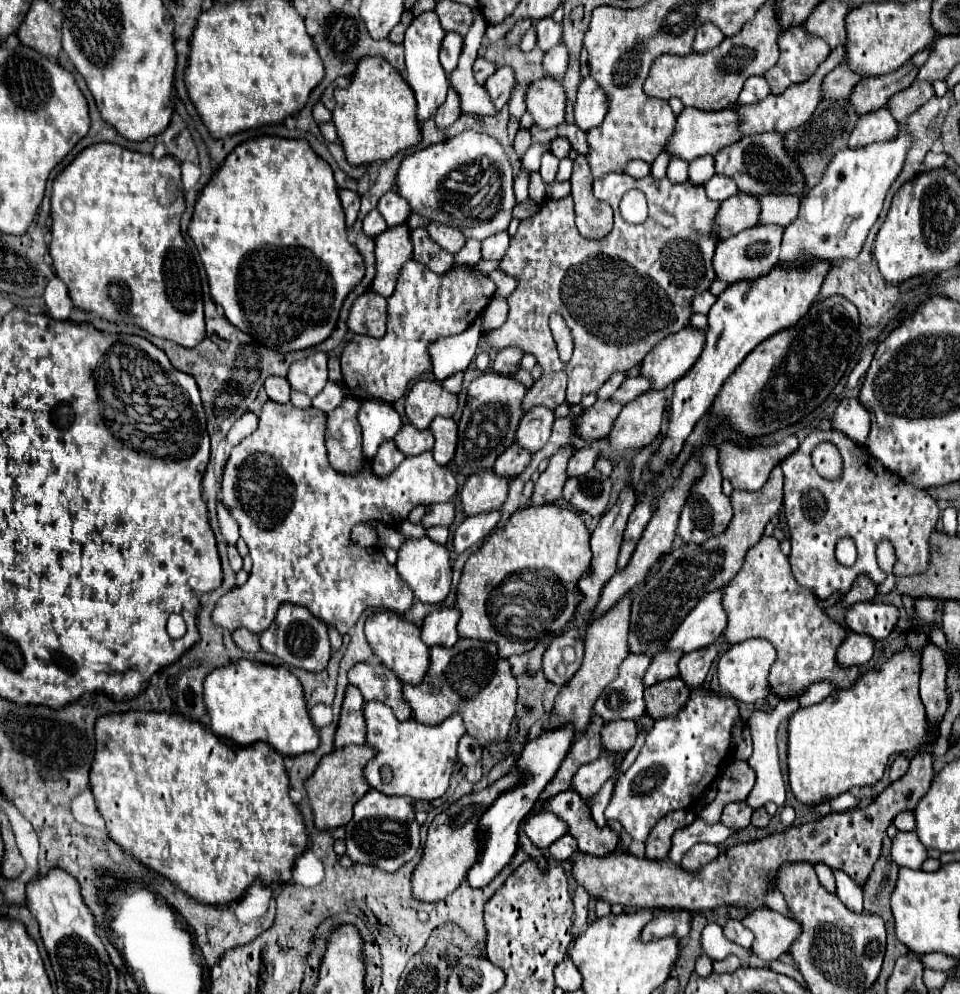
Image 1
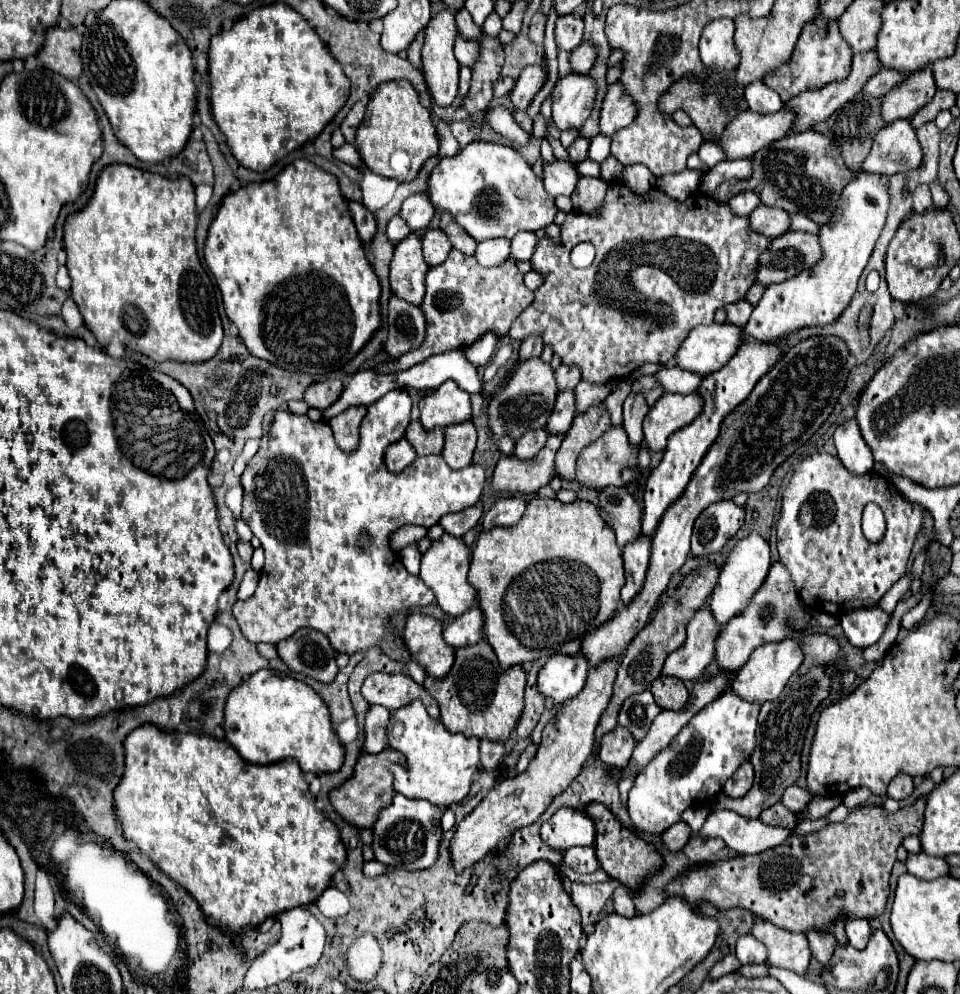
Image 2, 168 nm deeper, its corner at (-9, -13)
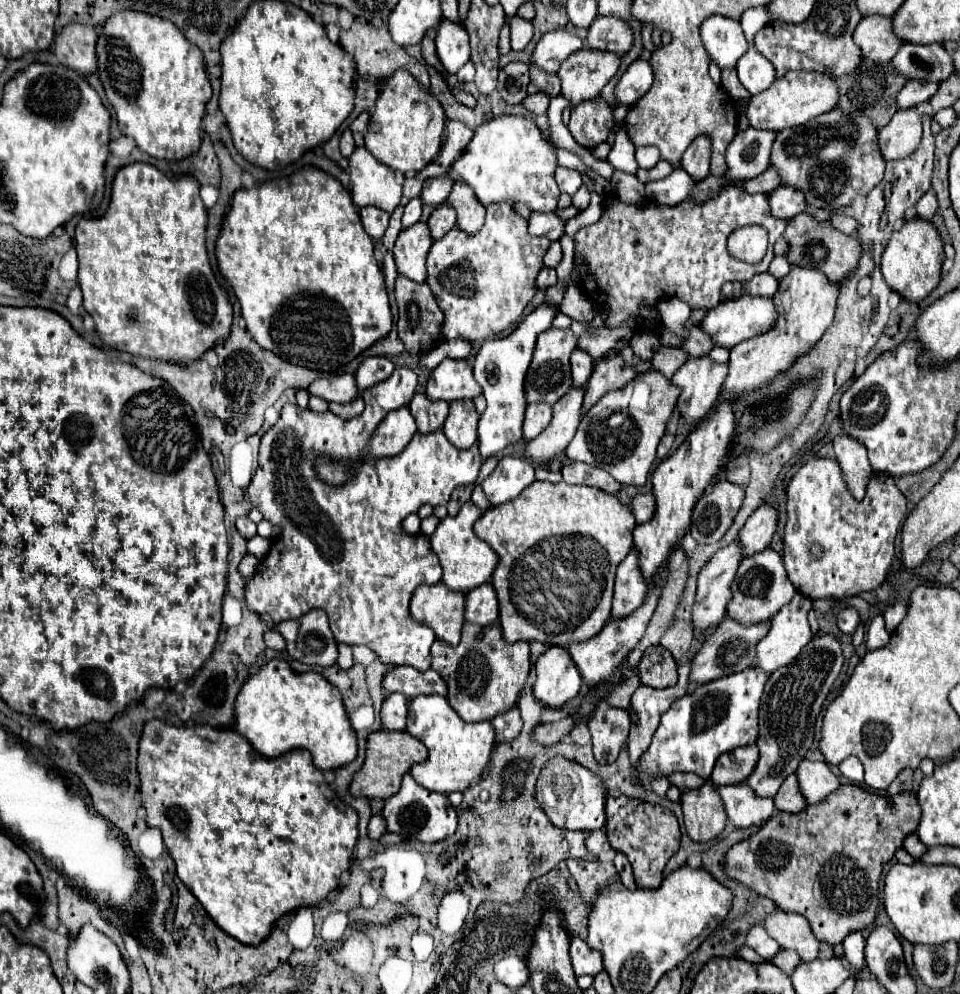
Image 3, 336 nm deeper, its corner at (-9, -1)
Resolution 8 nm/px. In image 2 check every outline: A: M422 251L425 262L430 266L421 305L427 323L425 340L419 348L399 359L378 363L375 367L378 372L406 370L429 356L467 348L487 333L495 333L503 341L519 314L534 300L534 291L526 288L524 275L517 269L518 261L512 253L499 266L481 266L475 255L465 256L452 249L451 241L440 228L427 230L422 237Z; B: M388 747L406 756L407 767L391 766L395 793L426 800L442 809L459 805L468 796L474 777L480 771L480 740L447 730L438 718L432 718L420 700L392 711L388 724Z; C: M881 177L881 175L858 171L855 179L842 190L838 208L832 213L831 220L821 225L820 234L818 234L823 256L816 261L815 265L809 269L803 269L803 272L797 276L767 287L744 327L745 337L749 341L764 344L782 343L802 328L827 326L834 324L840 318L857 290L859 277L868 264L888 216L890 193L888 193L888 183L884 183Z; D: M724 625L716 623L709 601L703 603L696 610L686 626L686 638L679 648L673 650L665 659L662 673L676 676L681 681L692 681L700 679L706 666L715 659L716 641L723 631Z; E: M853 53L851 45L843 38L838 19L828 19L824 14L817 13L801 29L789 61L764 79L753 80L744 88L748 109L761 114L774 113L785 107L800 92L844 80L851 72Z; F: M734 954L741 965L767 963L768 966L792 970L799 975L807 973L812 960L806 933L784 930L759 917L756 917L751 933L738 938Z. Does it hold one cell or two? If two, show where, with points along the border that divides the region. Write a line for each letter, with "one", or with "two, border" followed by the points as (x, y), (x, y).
A: two, border (451, 248), (442, 263), (430, 267)
B: one
C: one
D: one
E: two, border (762, 80), (778, 94), (784, 106)
F: two, border (750, 934), (766, 948), (767, 962)

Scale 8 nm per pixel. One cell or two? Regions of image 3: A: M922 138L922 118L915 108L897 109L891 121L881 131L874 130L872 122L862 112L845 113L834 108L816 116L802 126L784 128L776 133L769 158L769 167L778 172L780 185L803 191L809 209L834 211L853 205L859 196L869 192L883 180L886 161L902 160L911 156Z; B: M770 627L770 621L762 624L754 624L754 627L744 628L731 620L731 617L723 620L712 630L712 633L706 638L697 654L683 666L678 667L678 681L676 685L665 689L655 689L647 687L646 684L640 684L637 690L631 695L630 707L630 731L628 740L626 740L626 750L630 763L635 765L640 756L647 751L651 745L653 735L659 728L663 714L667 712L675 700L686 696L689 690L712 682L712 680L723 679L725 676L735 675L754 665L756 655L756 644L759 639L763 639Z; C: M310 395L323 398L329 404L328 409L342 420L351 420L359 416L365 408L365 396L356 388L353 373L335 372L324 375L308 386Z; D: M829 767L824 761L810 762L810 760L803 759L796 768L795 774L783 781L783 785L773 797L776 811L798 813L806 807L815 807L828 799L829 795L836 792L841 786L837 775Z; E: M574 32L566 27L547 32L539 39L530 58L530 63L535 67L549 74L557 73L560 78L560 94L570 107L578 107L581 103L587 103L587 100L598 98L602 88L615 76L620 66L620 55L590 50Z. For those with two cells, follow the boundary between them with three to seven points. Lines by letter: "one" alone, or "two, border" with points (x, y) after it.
A: two, border (878, 131), (877, 146), (880, 156), (885, 161)
B: two, border (690, 661), (687, 676), (687, 687), (689, 689)
C: two, border (360, 394), (345, 403), (336, 401), (328, 403)
D: two, border (794, 775), (798, 785), (798, 792), (806, 806)
E: two, border (584, 46), (573, 51), (560, 64), (557, 72)

